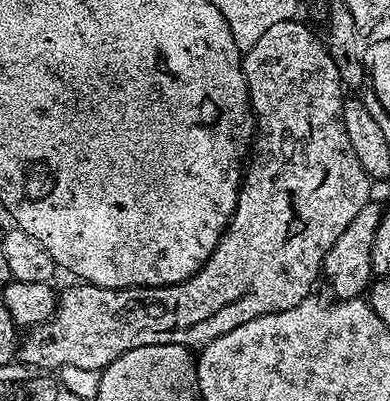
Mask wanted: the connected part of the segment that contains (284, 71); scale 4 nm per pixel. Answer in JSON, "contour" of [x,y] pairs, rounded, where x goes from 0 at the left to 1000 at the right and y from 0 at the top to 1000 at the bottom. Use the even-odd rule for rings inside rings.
{"contour":[[[756,45],[708,55],[708,65],[695,65],[669,95],[656,105],[656,115],[628,122],[621,142],[621,182],[636,214],[641,237],[641,264],[656,292],[656,317],[646,367],[636,382],[636,397],[626,409],[621,456],[610,461],[610,501],[605,524],[590,536],[590,559],[579,566],[579,579],[564,594],[554,623],[533,643],[528,658],[500,688],[482,693],[459,708],[426,708],[418,718],[269,718],[244,708],[218,703],[190,703],[190,711],[169,731],[146,741],[138,783],[110,808],[95,808],[74,820],[54,840],[41,868],[41,888],[54,905],[77,910],[79,918],[110,923],[146,923],[162,913],[205,913],[215,923],[251,928],[272,918],[308,883],[328,883],[328,873],[349,873],[359,863],[410,863],[413,858],[459,858],[490,873],[515,873],[538,858],[564,833],[585,833],[585,823],[605,823],[605,813],[626,813],[626,803],[646,803],[646,793],[667,793],[690,778],[726,778],[749,773],[749,763],[769,763],[769,753],[797,746],[805,706],[818,706],[831,633],[851,623],[851,603],[882,584],[882,571],[923,524],[933,524],[938,509],[951,506],[949,466],[954,451],[941,439],[938,426],[923,414],[923,401],[913,394],[903,374],[903,354],[892,354],[892,334],[882,324],[882,294],[877,292],[877,252],[882,247],[882,222],[877,187],[862,175],[862,155],[851,155],[846,127],[836,122],[828,92],[815,90],[785,60],[772,60],[772,47]]]}

